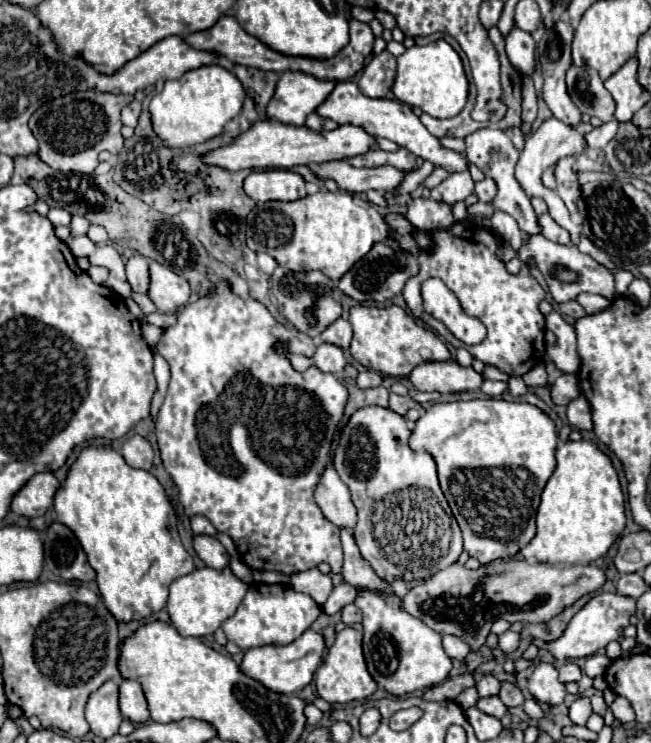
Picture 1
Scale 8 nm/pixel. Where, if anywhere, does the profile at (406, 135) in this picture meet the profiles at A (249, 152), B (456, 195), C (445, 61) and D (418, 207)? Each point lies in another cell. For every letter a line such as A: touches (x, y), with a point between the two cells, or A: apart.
A: touches (359, 127)
B: touches (458, 171)
C: touches (402, 101)
D: apart

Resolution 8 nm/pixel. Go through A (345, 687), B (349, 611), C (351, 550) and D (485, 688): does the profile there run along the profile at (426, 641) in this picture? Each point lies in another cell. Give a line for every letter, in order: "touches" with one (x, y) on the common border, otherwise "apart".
A: touches (365, 660)
B: touches (360, 612)
C: touches (380, 594)
D: apart

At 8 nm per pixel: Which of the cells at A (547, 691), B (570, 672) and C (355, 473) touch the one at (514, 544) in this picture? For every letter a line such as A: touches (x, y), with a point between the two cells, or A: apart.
A: apart
B: apart
C: touches (439, 485)

